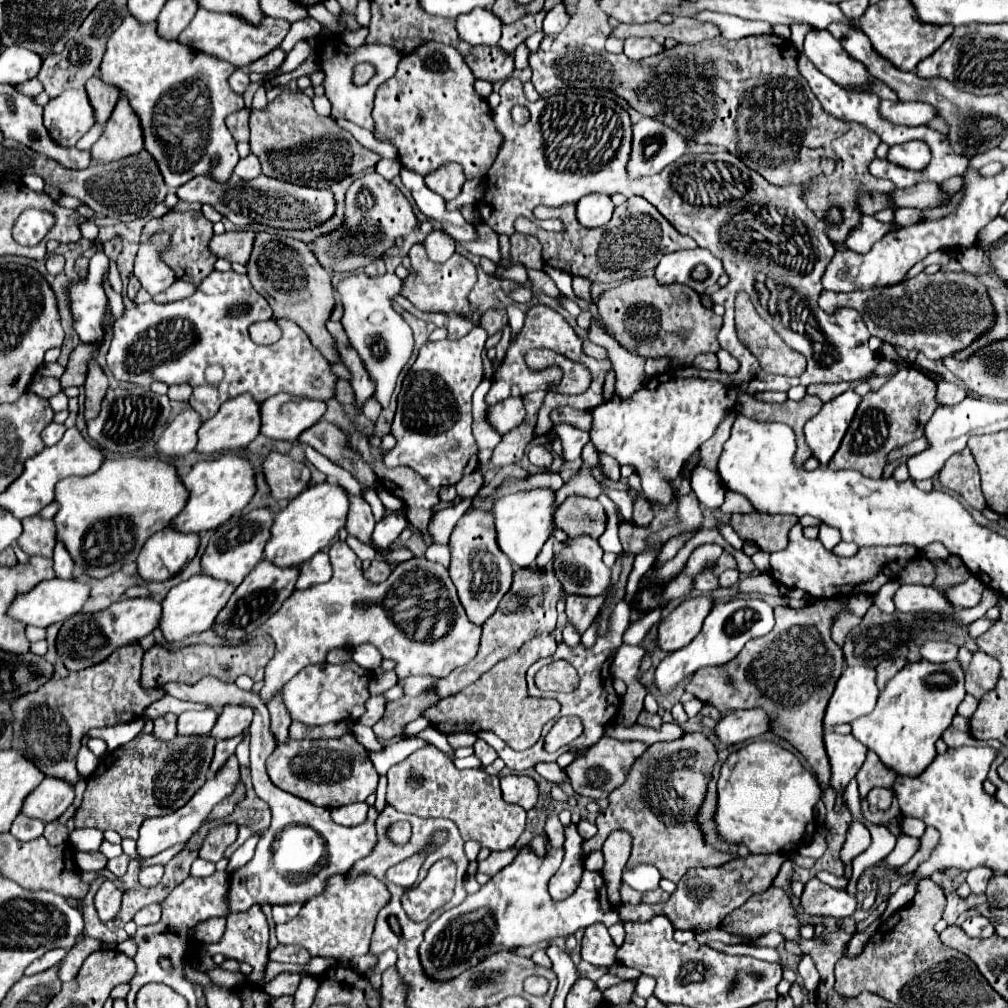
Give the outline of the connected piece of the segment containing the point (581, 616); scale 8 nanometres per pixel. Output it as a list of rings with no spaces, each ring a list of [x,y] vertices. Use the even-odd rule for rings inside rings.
[[[566,595],[566,615],[568,621],[576,625],[578,633],[584,633],[596,619],[600,607],[604,603],[602,597],[582,597],[582,595]]]

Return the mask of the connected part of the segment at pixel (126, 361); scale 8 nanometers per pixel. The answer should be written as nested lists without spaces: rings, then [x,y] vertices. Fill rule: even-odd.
[[[212,271],[196,293],[182,301],[164,305],[148,301],[126,309],[114,323],[114,339],[106,357],[108,367],[118,381],[144,387],[150,387],[154,381],[162,381],[168,387],[188,383],[194,389],[190,407],[202,415],[202,421],[214,417],[222,403],[240,393],[252,393],[258,403],[276,393],[322,401],[332,399],[338,377],[296,323],[280,321],[282,337],[274,345],[264,347],[250,339],[248,327],[266,319],[272,319],[272,309],[256,293],[246,275]],[[236,305],[246,305],[248,309],[232,315],[230,309]]]

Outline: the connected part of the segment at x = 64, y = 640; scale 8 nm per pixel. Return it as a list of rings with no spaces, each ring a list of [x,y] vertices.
[[[152,597],[116,601],[108,609],[92,613],[92,615],[78,613],[76,617],[68,619],[60,629],[60,635],[56,639],[58,655],[70,671],[86,669],[90,665],[104,661],[118,647],[128,645],[132,641],[140,641],[144,635],[152,633],[158,627],[160,615],[162,615],[162,605],[158,601],[154,601]]]

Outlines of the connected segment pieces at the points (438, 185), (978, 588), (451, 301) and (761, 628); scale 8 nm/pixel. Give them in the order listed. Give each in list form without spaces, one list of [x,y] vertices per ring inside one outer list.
[[[450,163],[450,165],[444,165],[442,169],[438,169],[436,173],[426,175],[424,181],[426,181],[428,189],[442,195],[446,201],[452,201],[454,197],[460,195],[466,179],[464,179],[462,167],[456,165],[456,163]]]
[[[972,575],[962,585],[954,585],[954,589],[944,591],[944,595],[954,607],[974,607],[980,601],[982,591],[984,591],[982,581],[978,581],[978,577]]]
[[[416,243],[408,251],[408,257],[416,275],[408,275],[408,279],[402,281],[402,297],[406,297],[420,311],[456,311],[462,315],[468,313],[468,293],[476,283],[476,267],[472,261],[454,253],[446,263],[434,263],[426,257],[426,249],[422,243]]]
[[[742,597],[742,599],[732,599],[728,603],[716,603],[714,609],[704,619],[704,627],[696,635],[696,639],[692,643],[688,643],[684,649],[670,653],[656,667],[656,687],[662,693],[670,693],[676,683],[684,681],[696,669],[730,663],[742,651],[746,641],[770,633],[772,627],[774,627],[772,607],[760,597]]]

